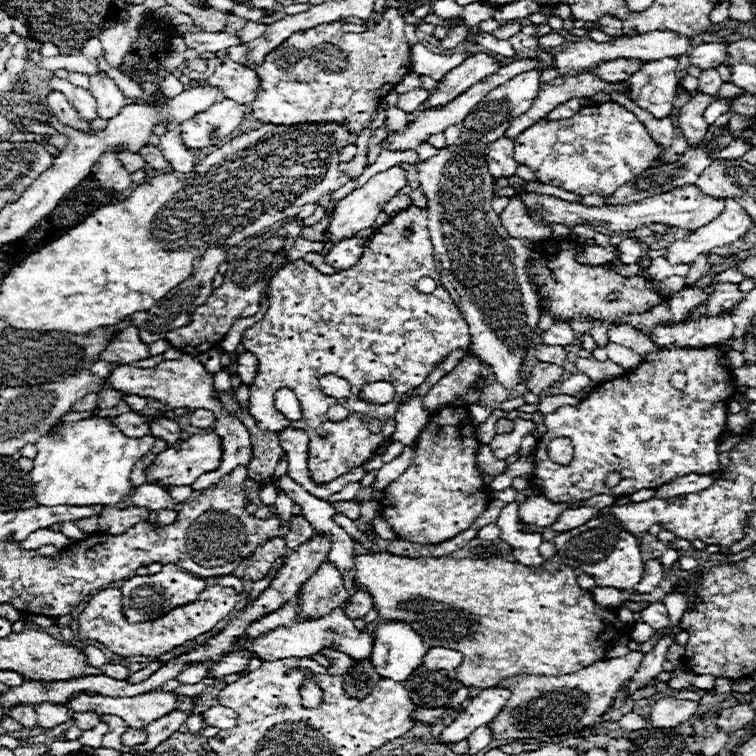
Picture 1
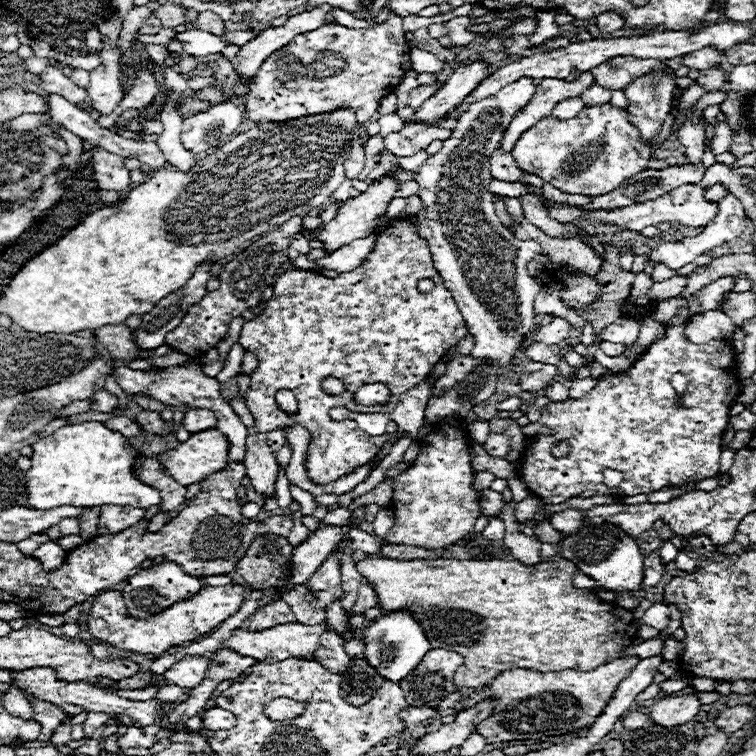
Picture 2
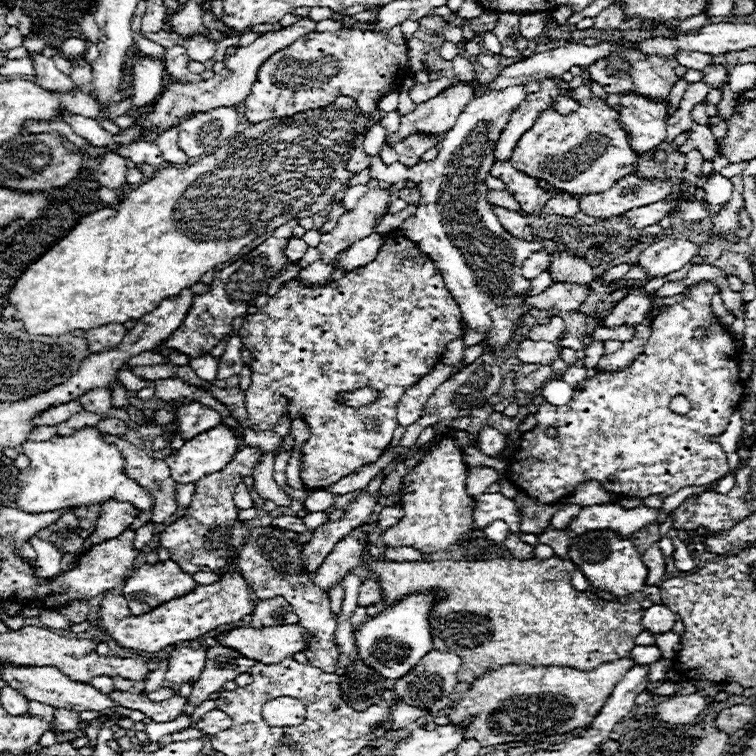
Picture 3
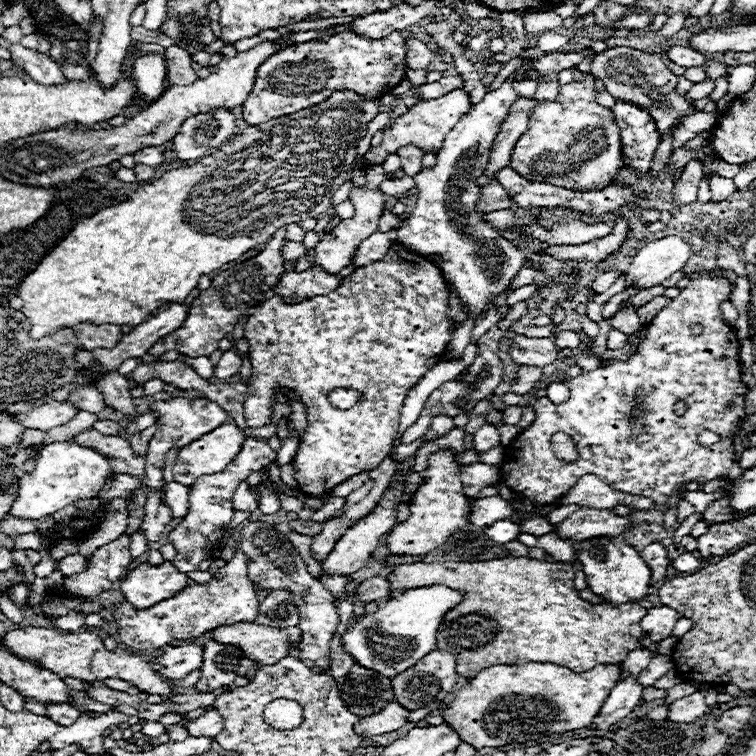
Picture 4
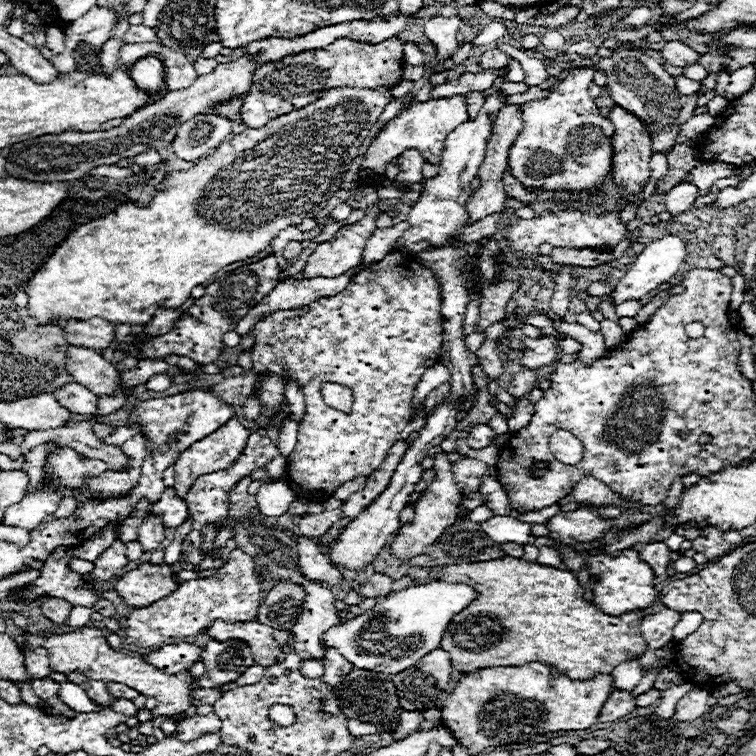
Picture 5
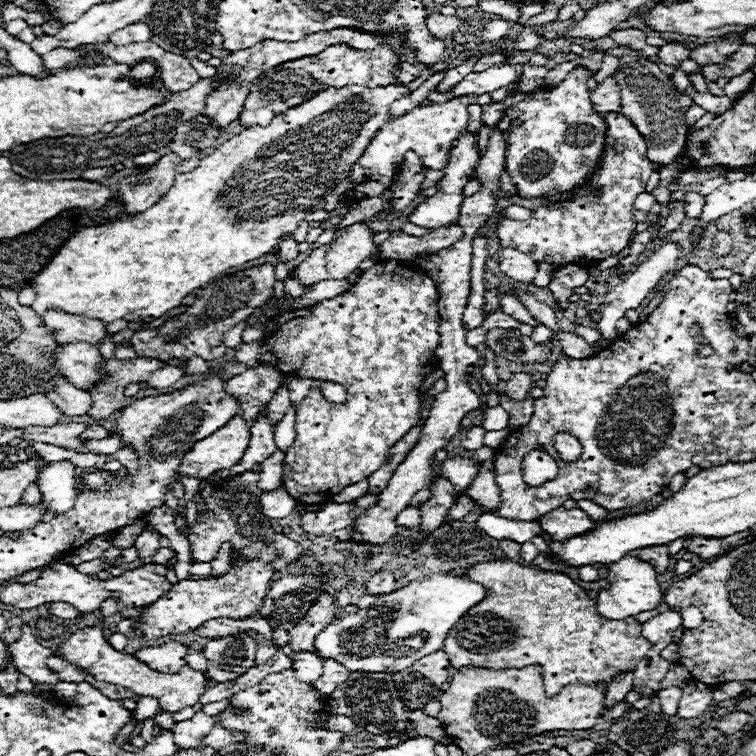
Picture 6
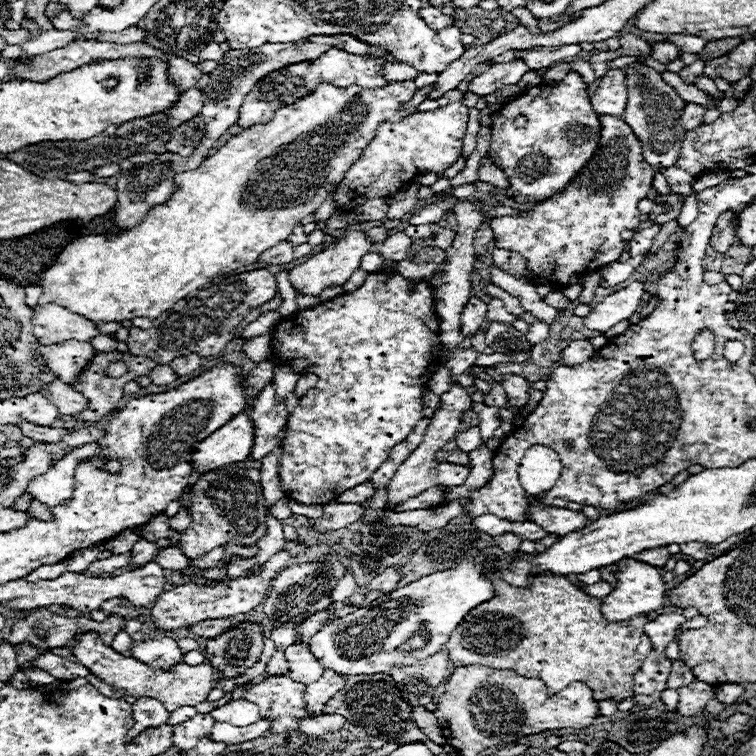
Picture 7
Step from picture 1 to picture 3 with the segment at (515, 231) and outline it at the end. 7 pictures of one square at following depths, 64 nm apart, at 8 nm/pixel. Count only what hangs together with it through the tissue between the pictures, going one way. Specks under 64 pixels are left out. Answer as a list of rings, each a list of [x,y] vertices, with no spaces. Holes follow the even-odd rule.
[[[490,190],[488,192],[488,202],[494,206],[504,206],[512,212],[520,212],[520,204],[512,198],[510,192],[500,192],[500,190]]]

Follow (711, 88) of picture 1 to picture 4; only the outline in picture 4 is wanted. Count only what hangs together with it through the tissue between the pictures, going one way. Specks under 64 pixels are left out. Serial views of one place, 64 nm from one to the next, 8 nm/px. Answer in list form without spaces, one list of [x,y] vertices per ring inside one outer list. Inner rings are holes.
[[[706,60],[704,70],[706,70],[706,78],[710,78],[710,80],[726,76],[726,64],[722,64],[718,60]]]

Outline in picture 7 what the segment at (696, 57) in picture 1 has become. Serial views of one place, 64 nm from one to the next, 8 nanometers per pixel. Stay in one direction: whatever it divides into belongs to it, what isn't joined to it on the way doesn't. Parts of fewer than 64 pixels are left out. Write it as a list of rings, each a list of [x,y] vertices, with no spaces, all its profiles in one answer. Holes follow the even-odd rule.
[[[656,42],[652,46],[652,56],[654,56],[654,60],[658,60],[662,64],[668,64],[668,62],[680,58],[680,48],[674,46],[672,42]]]

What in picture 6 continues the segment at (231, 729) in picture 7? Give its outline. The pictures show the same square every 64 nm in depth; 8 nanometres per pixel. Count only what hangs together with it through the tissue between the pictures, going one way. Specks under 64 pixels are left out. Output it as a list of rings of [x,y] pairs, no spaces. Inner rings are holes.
[[[216,724],[214,728],[212,728],[212,732],[202,740],[202,744],[200,744],[200,748],[202,746],[210,746],[210,748],[222,748],[222,746],[226,746],[226,744],[232,744],[232,742],[238,742],[240,740],[240,736],[236,734],[236,732],[228,732],[222,724]]]

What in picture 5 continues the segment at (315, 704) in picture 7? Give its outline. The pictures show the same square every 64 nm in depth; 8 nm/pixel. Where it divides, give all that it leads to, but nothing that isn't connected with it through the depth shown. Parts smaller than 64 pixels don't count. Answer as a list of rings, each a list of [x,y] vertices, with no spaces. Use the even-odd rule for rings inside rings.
[[[328,648],[326,656],[324,656],[324,680],[330,686],[336,686],[344,680],[344,676],[352,670],[352,664],[346,662],[346,658],[336,650],[336,648]]]

